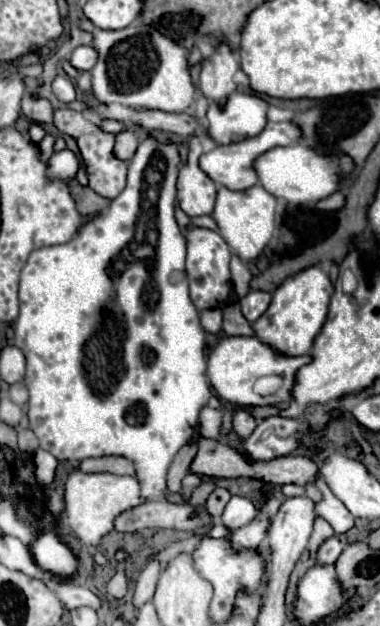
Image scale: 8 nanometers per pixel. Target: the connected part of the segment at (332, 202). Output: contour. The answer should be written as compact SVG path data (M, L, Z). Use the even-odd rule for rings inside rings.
M337 191L337 193L333 193L331 197L327 197L327 199L319 201L319 203L317 203L317 207L319 207L319 209L323 209L323 211L335 211L335 209L343 207L343 203L345 203L343 193L341 193L341 191Z

